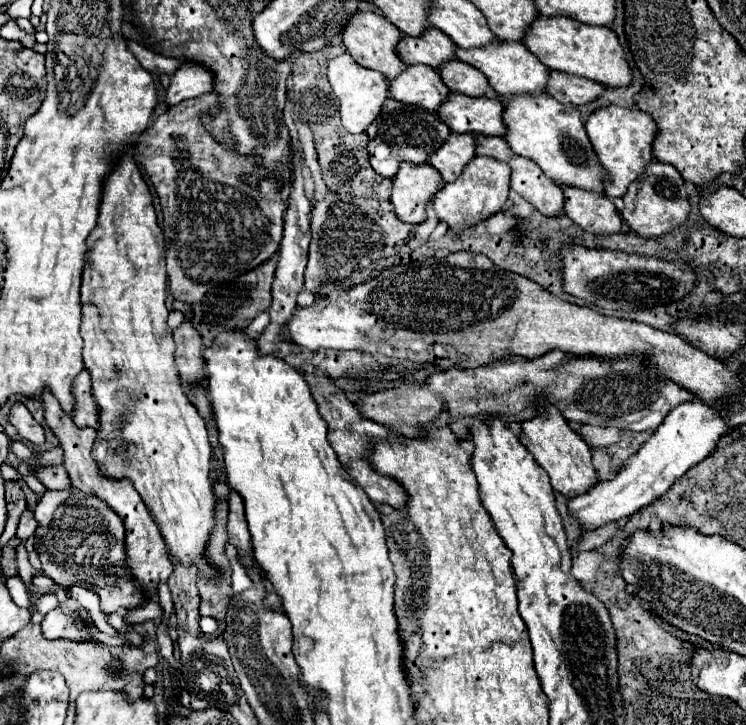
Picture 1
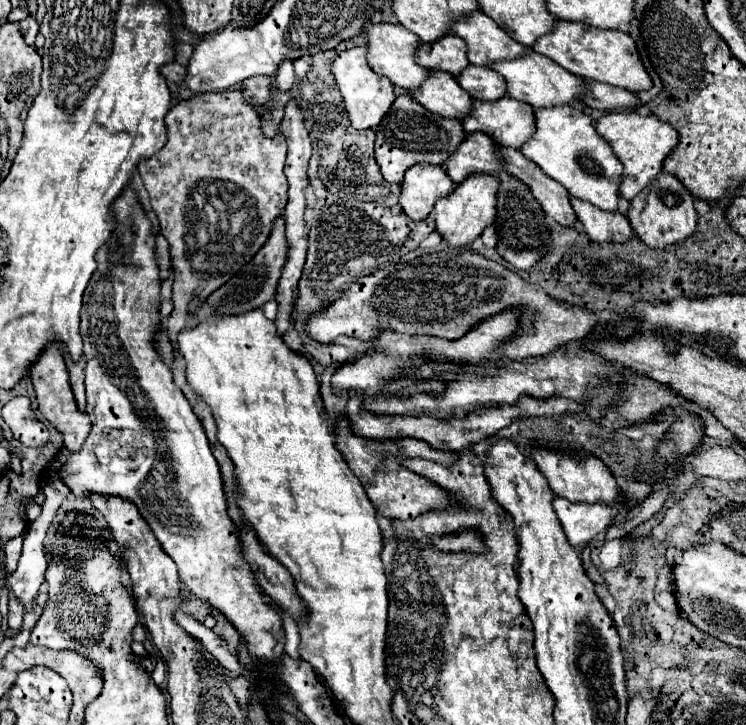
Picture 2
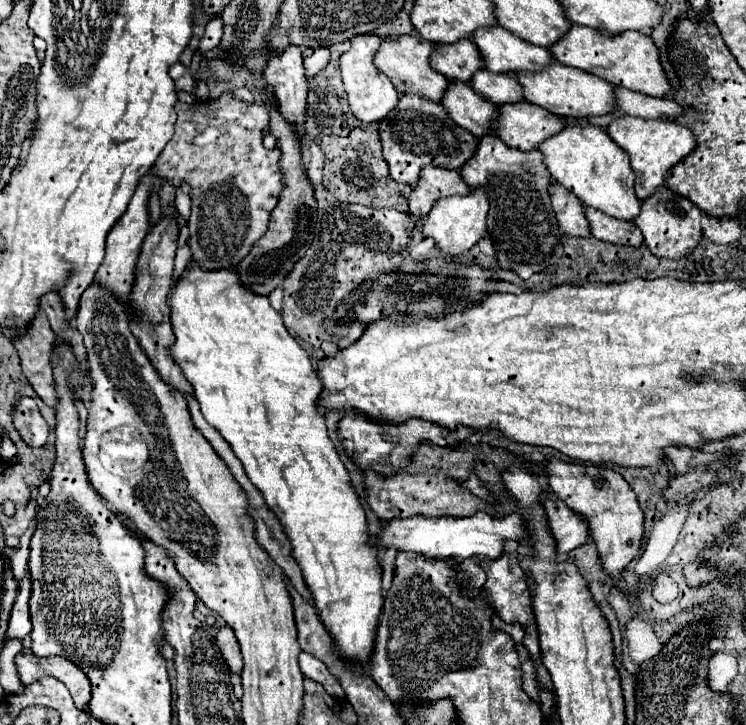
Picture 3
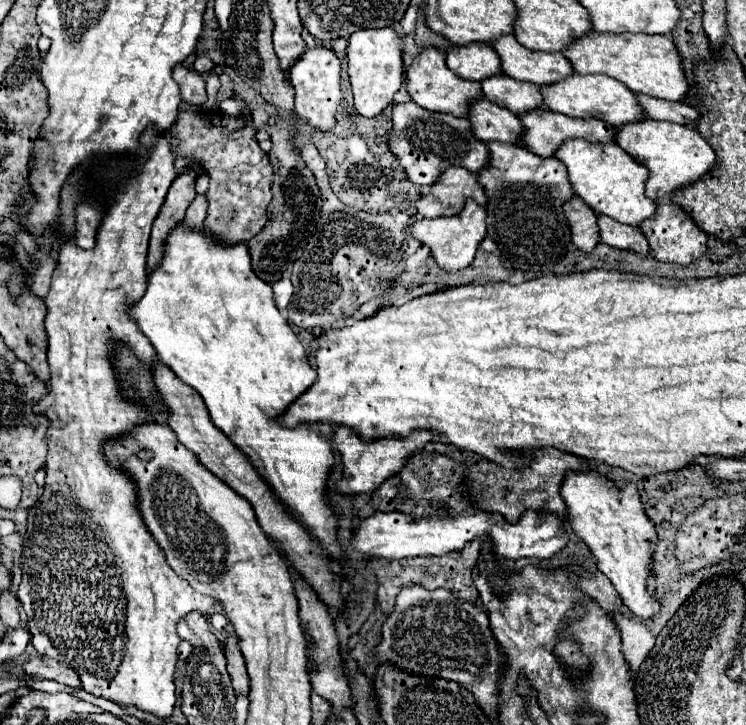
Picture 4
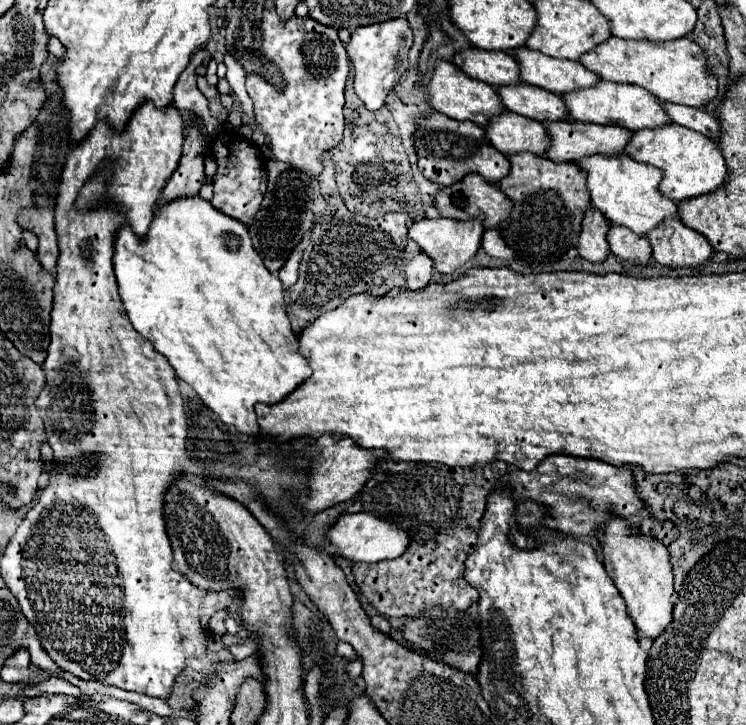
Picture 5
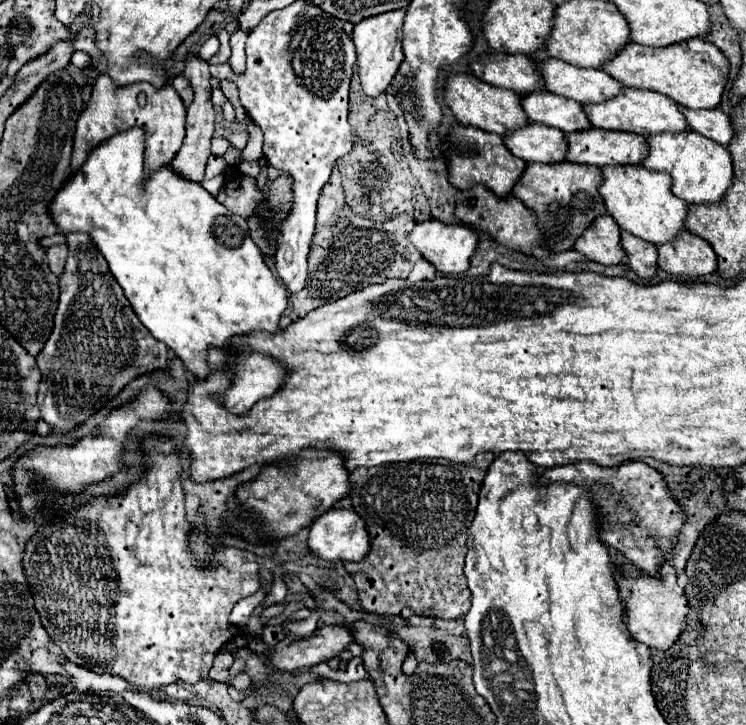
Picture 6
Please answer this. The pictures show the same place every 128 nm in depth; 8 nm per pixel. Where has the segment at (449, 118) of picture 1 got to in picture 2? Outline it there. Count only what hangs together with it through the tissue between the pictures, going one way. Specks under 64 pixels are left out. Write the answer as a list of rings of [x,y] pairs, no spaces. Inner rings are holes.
[[[510,96],[496,102],[474,100],[474,110],[462,120],[462,126],[468,134],[484,132],[502,146],[520,148],[536,132],[536,116],[532,106]]]

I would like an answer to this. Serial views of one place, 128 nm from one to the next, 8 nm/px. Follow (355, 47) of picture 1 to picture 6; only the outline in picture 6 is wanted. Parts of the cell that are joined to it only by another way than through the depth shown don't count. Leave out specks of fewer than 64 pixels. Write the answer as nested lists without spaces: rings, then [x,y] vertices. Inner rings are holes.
[[[468,74],[450,76],[446,82],[444,100],[464,126],[474,126],[474,128],[480,128],[486,132],[506,136],[508,132],[520,130],[530,124],[524,108],[520,108],[520,96],[516,92],[488,86],[488,82],[482,82],[476,76],[468,76]]]

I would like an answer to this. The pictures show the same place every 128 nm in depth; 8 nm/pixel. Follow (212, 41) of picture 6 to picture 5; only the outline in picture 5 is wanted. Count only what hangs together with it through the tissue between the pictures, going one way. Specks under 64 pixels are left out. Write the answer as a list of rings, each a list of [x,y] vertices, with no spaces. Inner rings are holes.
[[[202,48],[198,50],[186,66],[186,70],[180,74],[176,86],[174,86],[174,106],[178,110],[190,110],[202,118],[206,132],[215,137],[224,129],[223,124],[214,119],[209,111],[208,100],[204,94],[196,88],[196,68],[204,64],[204,60],[210,60],[209,52]]]

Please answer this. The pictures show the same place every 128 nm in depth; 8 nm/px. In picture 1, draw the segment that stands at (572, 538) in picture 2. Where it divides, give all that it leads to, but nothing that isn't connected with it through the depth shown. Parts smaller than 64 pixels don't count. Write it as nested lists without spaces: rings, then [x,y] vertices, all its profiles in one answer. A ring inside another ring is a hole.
[[[698,400],[680,404],[664,418],[664,422],[650,436],[650,440],[642,444],[642,448],[632,458],[626,460],[616,478],[604,480],[596,484],[588,494],[568,500],[570,518],[582,530],[596,530],[608,522],[630,518],[636,510],[664,496],[678,478],[682,478],[706,456],[710,456],[720,436],[724,436],[726,432],[728,428],[724,428],[724,420],[720,420],[720,416],[712,412],[712,408],[698,404]]]

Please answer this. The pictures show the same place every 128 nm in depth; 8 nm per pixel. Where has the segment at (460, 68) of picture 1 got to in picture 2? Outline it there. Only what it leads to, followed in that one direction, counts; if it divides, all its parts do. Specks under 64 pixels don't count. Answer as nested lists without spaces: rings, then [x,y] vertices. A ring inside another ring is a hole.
[[[468,66],[462,76],[458,78],[458,84],[474,96],[474,100],[482,102],[494,102],[506,96],[506,80],[492,68],[482,66]]]

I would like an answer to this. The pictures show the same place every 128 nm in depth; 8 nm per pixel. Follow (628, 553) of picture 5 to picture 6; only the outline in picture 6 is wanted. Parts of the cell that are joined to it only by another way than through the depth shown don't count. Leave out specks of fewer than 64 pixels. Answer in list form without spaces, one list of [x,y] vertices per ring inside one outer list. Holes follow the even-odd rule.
[[[666,564],[660,572],[662,580],[656,580],[652,576],[628,580],[622,576],[622,572],[616,578],[618,584],[622,582],[622,590],[630,592],[630,598],[626,600],[626,626],[632,638],[642,644],[648,644],[654,650],[668,650],[680,640],[684,628],[688,628],[690,604],[684,596],[684,588],[680,588],[676,582],[676,568],[672,564]]]

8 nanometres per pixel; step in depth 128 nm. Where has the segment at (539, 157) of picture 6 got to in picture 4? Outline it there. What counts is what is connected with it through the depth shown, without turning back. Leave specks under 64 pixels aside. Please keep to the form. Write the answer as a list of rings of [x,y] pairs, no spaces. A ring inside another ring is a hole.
[[[480,100],[470,108],[470,122],[474,136],[482,142],[506,142],[520,144],[524,126],[518,114],[504,110],[490,100]]]

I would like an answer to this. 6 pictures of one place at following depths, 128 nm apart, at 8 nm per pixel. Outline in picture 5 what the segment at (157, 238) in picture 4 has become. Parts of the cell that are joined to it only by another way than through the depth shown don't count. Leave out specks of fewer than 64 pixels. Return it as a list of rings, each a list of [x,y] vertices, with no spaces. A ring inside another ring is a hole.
[[[190,122],[188,134],[184,140],[184,152],[178,162],[178,168],[174,174],[168,178],[164,190],[162,190],[162,200],[172,200],[176,196],[192,196],[200,190],[200,186],[206,182],[204,174],[204,136],[198,130],[196,122]]]

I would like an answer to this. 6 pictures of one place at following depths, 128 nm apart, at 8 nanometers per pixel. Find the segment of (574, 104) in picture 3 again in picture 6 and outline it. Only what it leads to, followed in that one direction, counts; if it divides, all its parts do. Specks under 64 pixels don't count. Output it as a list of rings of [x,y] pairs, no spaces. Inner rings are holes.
[[[624,88],[622,94],[608,102],[600,102],[594,106],[584,106],[588,118],[592,120],[592,126],[604,128],[604,130],[624,130],[624,132],[634,132],[640,136],[654,136],[662,132],[672,132],[680,134],[690,130],[686,116],[680,112],[680,106],[672,102],[666,94],[652,92],[652,90],[636,90],[636,88]]]

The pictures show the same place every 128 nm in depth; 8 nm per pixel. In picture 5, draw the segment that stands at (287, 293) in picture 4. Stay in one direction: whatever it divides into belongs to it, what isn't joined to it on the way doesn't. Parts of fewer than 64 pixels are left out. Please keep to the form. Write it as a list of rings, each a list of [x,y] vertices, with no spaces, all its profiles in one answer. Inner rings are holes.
[[[294,248],[292,254],[288,256],[288,260],[284,262],[284,266],[278,270],[278,276],[284,284],[284,288],[290,288],[296,284],[298,280],[298,266],[300,266],[300,260],[302,260],[302,248]]]

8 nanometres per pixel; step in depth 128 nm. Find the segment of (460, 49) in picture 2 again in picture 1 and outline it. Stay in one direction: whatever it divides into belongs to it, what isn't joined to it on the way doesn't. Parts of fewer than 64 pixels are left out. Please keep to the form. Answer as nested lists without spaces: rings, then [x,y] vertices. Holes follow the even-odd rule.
[[[426,28],[424,36],[406,36],[398,44],[398,54],[406,64],[426,64],[440,68],[442,64],[456,58],[456,44],[450,36],[444,36],[438,28]]]

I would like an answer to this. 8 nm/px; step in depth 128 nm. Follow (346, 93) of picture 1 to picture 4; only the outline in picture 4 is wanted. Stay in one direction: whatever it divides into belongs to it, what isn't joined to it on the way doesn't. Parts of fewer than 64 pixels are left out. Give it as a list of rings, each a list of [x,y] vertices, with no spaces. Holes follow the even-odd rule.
[[[380,28],[380,30],[360,30],[348,38],[348,76],[354,92],[354,106],[356,110],[366,116],[374,118],[382,114],[382,110],[392,104],[394,94],[400,90],[402,76],[404,76],[404,60],[402,60],[404,40],[394,28]]]

